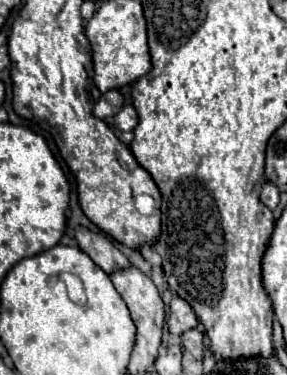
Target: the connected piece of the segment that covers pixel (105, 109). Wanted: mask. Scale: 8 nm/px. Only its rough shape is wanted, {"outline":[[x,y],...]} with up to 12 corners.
{"outline":[[102,97],[94,107],[94,117],[112,117],[118,109]]}

